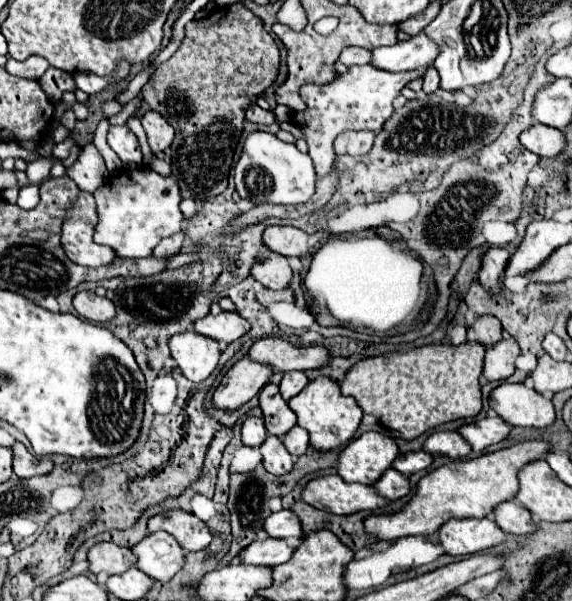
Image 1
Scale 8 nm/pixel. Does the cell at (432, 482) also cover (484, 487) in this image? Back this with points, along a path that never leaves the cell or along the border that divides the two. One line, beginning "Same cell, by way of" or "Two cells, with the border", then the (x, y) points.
Same cell, by way of (458, 487)

